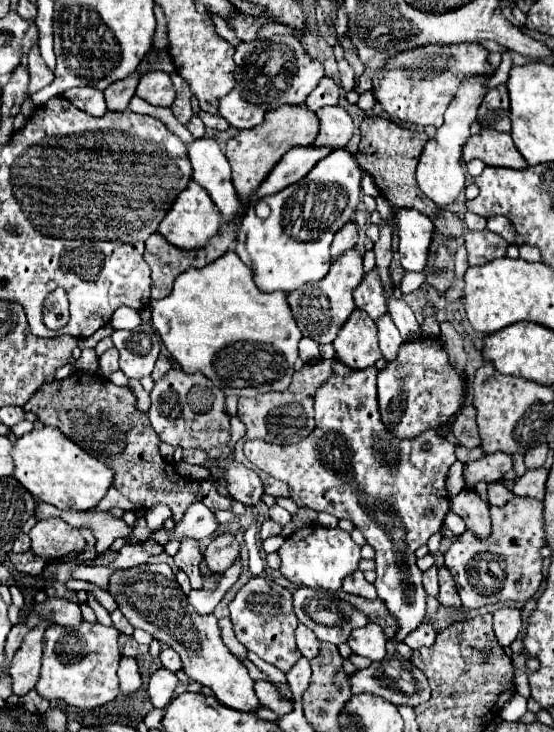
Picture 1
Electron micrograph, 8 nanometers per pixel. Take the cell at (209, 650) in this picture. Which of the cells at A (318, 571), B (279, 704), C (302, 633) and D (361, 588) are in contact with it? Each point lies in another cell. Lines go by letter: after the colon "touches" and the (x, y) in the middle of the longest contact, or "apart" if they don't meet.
A: apart
B: touches (256, 694)
C: apart
D: apart

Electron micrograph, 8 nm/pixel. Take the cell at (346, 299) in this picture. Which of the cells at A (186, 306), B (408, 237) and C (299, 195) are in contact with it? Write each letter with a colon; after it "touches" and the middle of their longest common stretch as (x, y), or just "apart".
A: touches (293, 316)
B: apart
C: touches (313, 282)

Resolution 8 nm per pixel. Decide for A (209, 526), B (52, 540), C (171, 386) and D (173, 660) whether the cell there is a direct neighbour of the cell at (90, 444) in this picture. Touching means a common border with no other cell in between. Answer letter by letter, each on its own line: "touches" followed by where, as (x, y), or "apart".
A: touches (185, 510)
B: apart
C: touches (152, 427)
D: apart

